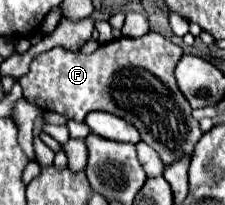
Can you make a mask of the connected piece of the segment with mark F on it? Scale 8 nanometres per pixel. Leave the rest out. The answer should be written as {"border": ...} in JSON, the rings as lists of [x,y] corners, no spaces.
{"border":[[[157,32],[141,38],[119,38],[99,46],[93,54],[69,52],[61,46],[39,54],[31,70],[19,78],[23,98],[45,112],[65,114],[69,120],[83,122],[93,110],[111,112],[133,124],[141,140],[157,150],[169,166],[181,156],[191,156],[203,136],[199,122],[191,116],[191,106],[175,80],[175,66],[183,50]]]}

